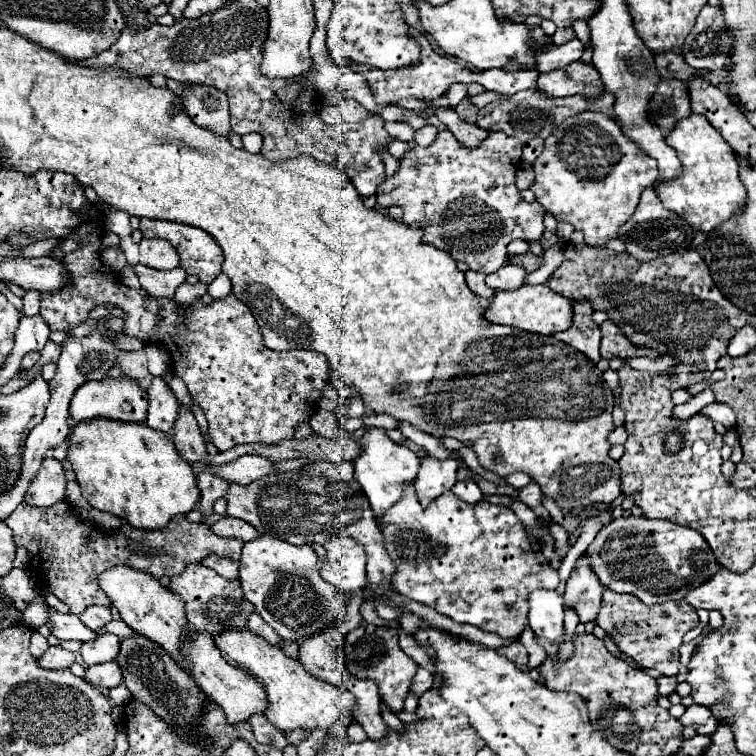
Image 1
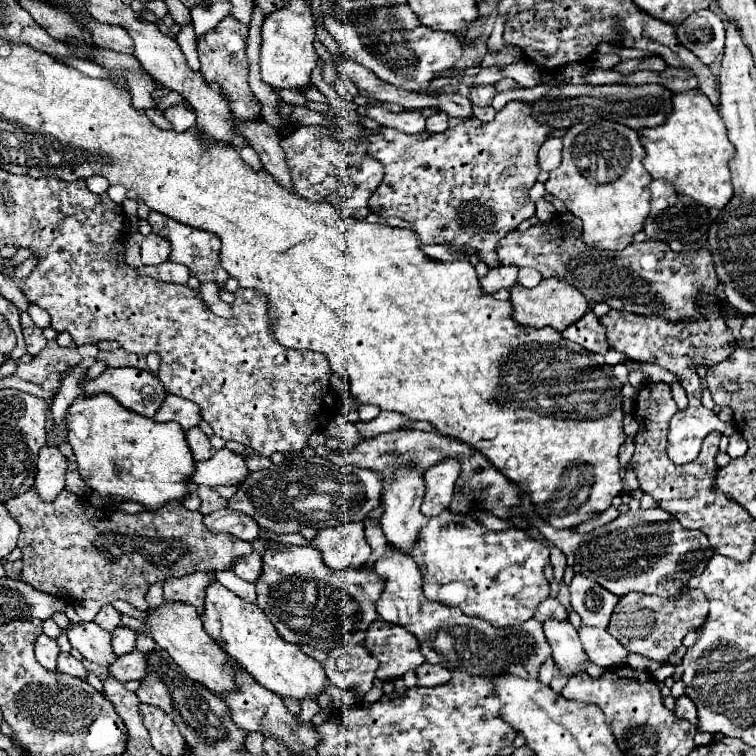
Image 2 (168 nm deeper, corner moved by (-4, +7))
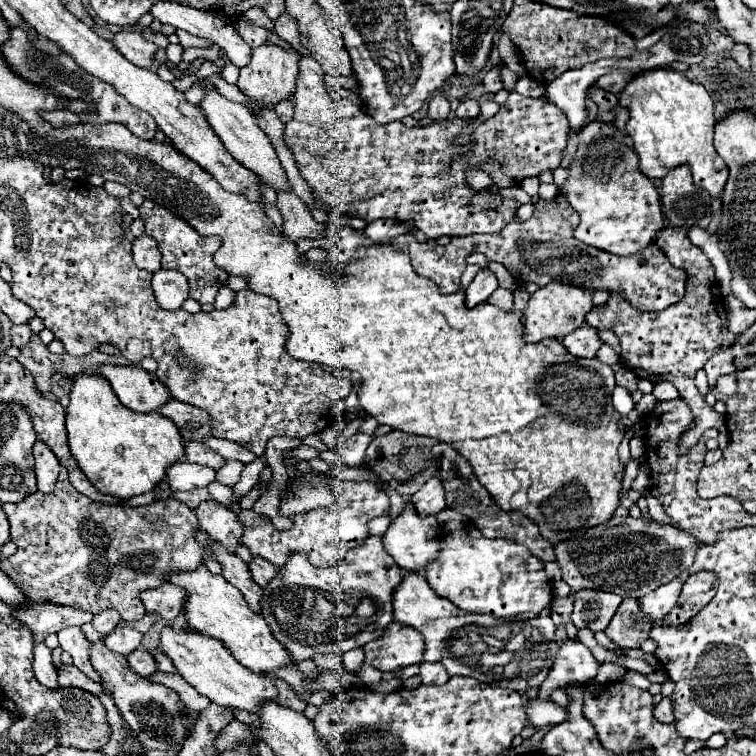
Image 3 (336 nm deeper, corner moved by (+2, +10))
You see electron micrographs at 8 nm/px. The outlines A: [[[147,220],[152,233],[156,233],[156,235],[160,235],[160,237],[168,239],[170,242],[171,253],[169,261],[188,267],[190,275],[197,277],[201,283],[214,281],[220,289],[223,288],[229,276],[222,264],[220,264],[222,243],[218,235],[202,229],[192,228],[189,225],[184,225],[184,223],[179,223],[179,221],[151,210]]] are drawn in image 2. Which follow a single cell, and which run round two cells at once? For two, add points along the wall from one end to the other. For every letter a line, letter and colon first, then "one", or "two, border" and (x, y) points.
A: one

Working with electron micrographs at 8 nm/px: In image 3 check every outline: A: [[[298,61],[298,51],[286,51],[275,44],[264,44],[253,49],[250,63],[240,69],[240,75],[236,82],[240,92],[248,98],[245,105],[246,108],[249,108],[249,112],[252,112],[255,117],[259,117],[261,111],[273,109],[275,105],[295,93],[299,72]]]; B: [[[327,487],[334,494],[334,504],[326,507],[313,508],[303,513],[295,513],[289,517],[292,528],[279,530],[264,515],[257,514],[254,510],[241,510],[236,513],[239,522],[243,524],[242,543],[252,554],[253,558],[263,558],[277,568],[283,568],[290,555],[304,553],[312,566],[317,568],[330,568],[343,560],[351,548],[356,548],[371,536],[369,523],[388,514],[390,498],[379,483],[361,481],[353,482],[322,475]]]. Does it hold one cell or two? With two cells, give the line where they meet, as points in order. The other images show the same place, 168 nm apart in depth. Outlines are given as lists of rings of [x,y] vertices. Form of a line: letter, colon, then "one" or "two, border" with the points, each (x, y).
A: one
B: one

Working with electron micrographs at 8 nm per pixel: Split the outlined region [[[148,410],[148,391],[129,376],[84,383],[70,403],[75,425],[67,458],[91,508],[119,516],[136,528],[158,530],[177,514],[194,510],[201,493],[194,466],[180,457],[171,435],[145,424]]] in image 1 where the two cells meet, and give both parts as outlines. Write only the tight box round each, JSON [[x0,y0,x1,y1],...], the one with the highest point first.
[[69,376,149,423],[68,417,201,530]]

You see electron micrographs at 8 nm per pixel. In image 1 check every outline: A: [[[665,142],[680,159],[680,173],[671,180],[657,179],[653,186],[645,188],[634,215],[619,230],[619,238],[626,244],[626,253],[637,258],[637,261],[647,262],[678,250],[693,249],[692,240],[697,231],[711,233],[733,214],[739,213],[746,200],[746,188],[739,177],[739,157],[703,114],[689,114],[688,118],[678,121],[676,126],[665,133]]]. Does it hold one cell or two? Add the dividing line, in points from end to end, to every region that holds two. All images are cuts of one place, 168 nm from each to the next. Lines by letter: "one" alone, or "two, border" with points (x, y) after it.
A: two, border (653, 186), (652, 188), (661, 203), (667, 209), (680, 215), (696, 231)

